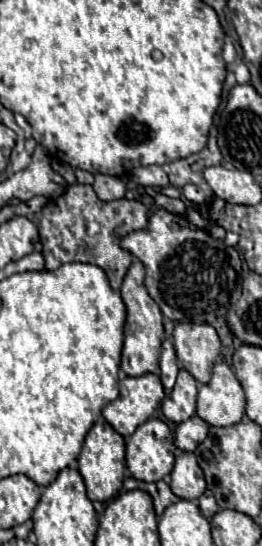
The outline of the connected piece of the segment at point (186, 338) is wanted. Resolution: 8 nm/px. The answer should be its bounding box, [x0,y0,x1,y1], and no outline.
[173,322,221,384]

